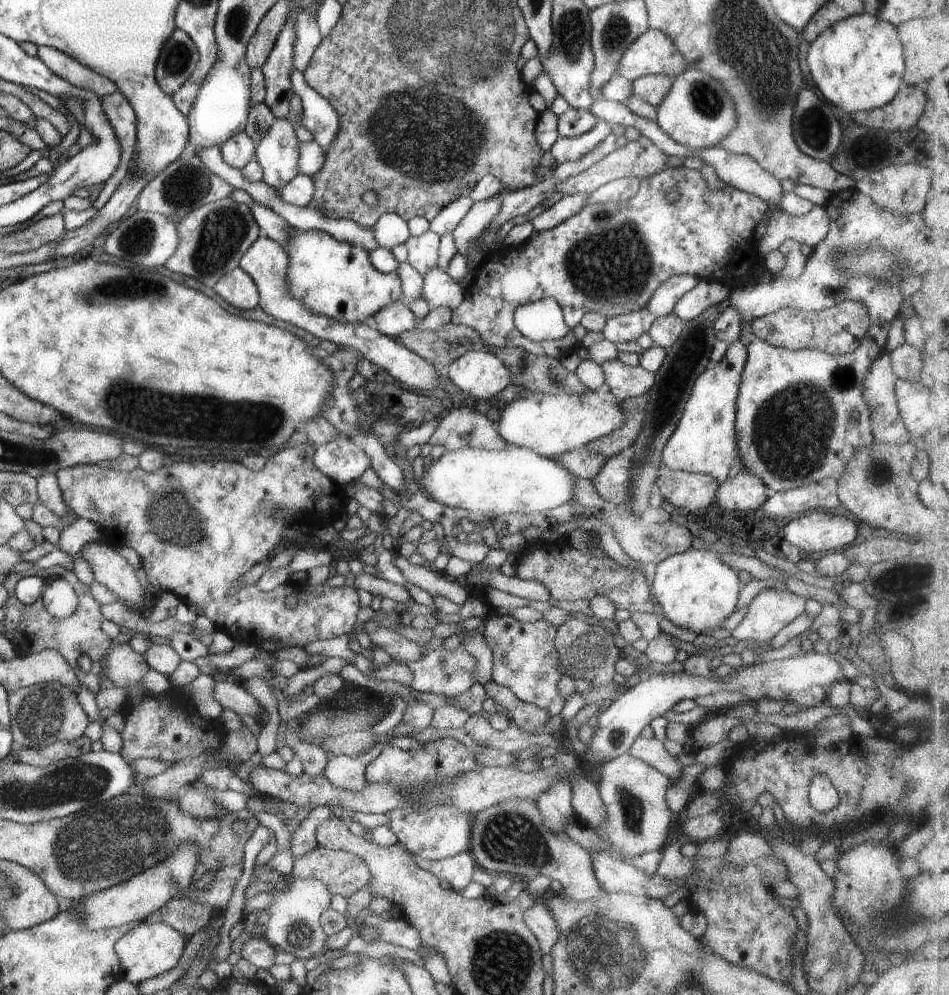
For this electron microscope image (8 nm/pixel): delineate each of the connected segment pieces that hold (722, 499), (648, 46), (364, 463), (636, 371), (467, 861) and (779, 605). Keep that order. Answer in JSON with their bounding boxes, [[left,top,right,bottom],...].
[[715,469,770,510],[615,29,687,82],[312,436,370,486],[600,358,654,401],[404,849,477,893],[730,588,807,641]]

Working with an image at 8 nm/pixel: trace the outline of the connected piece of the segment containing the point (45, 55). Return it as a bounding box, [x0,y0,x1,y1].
[36,46,117,98]

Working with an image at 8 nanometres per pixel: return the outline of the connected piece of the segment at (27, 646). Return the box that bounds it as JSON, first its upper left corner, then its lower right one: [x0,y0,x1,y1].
[2,570,110,695]

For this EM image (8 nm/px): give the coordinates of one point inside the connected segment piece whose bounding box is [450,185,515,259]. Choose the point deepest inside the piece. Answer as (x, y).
(475, 220)

